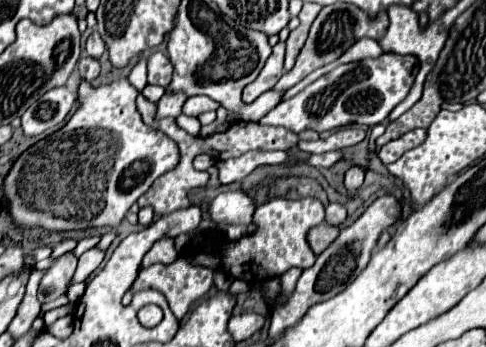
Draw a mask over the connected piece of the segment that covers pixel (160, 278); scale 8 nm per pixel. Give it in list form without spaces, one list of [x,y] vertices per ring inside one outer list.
[[[180,257],[176,263],[172,265],[162,265],[162,263],[154,263],[150,267],[144,267],[132,287],[132,291],[142,291],[142,289],[158,289],[164,293],[164,297],[168,299],[170,311],[174,313],[176,319],[182,319],[186,315],[186,311],[192,307],[192,303],[196,303],[202,295],[208,293],[208,289],[212,287],[212,277],[214,271],[208,267],[194,267],[188,263],[188,259]]]

